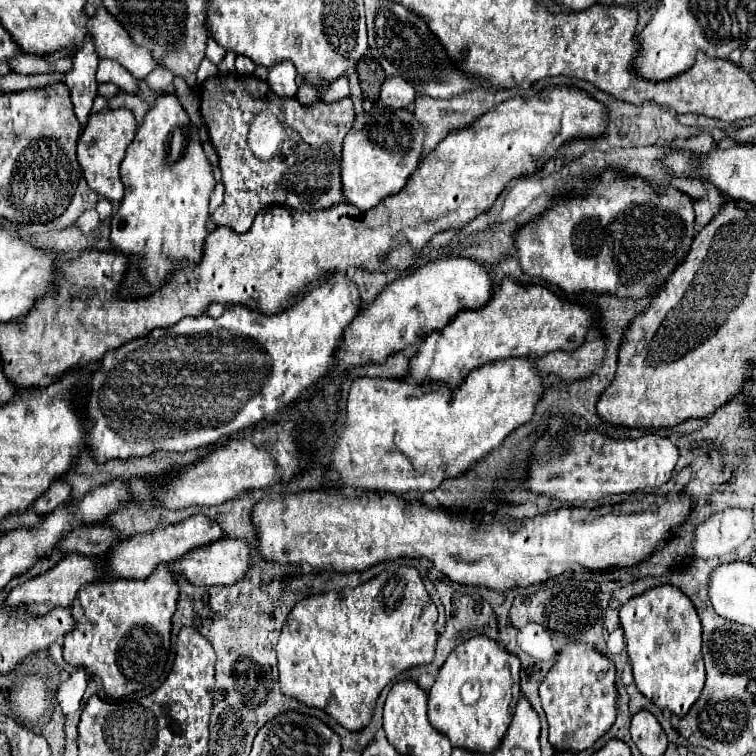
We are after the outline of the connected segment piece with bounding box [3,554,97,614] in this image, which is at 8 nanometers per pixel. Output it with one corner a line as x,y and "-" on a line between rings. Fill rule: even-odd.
67,556
63,558
55,568
51,568
49,572
37,576
37,578
31,578
27,582
23,582
21,586
13,588
7,602
3,604
5,608
17,608
21,604
25,604
27,612
31,614
47,614
51,608
55,606
65,606
69,608
79,592
79,588
87,582
95,582
97,580
97,558
93,556

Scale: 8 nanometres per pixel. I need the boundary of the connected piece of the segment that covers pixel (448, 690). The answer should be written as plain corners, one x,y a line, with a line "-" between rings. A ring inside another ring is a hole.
475,636
459,644
447,656
429,692
427,714
431,726
445,734
457,748
475,752
495,750
511,724
515,704
521,696
519,668
519,658
501,650
499,644
487,636

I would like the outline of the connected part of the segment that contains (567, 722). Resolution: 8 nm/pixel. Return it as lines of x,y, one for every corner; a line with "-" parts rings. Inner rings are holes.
571,642
559,654
539,688
549,722
549,742
555,750
583,752
591,748
615,722
617,688
613,662
587,644

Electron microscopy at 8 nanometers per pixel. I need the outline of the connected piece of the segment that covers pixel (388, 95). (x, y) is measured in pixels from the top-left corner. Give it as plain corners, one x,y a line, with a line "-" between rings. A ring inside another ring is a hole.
387,78
381,86
381,102
387,108
407,108
415,100
413,86
401,78

